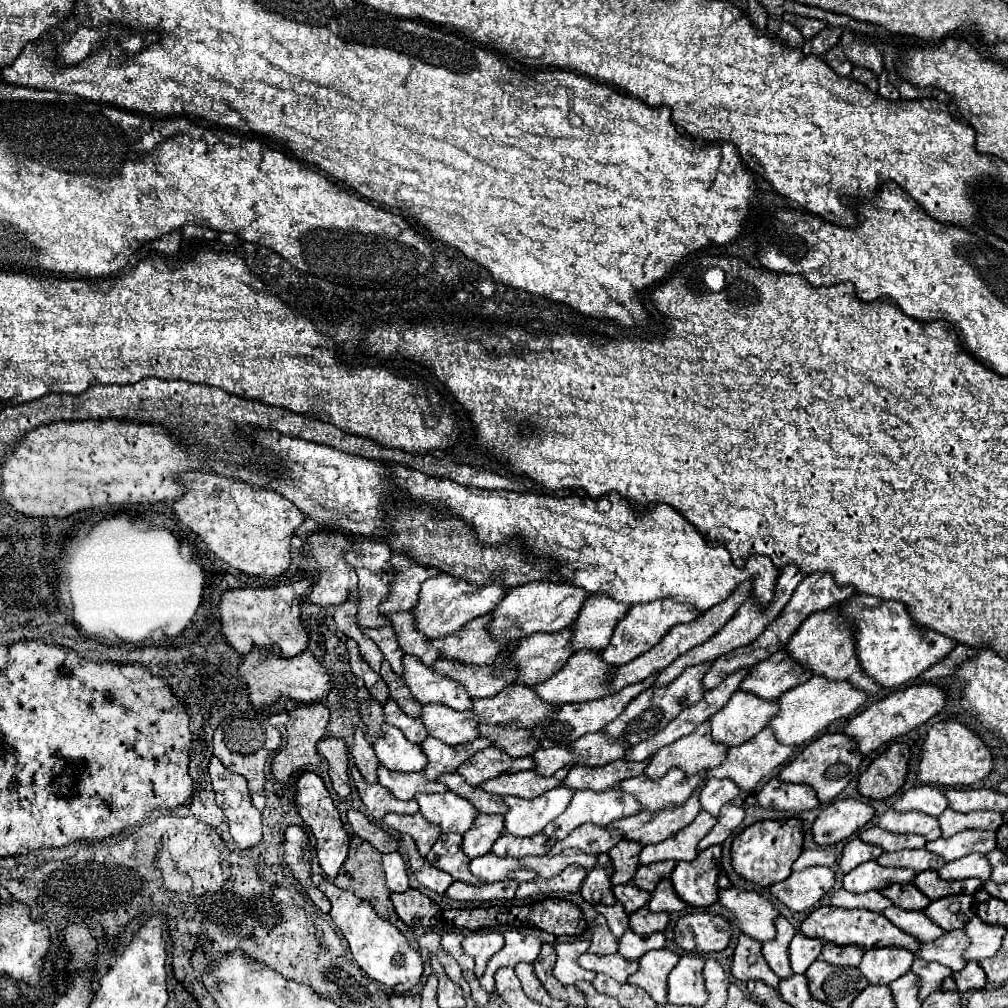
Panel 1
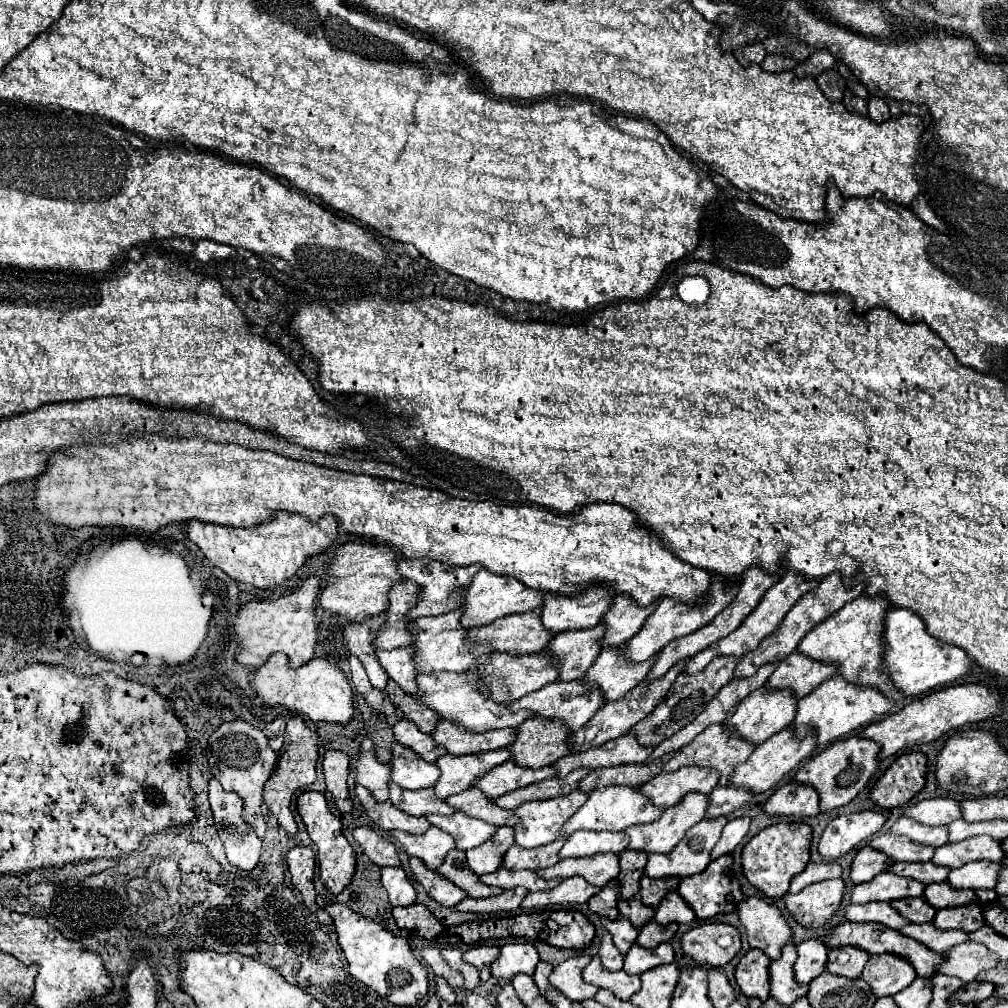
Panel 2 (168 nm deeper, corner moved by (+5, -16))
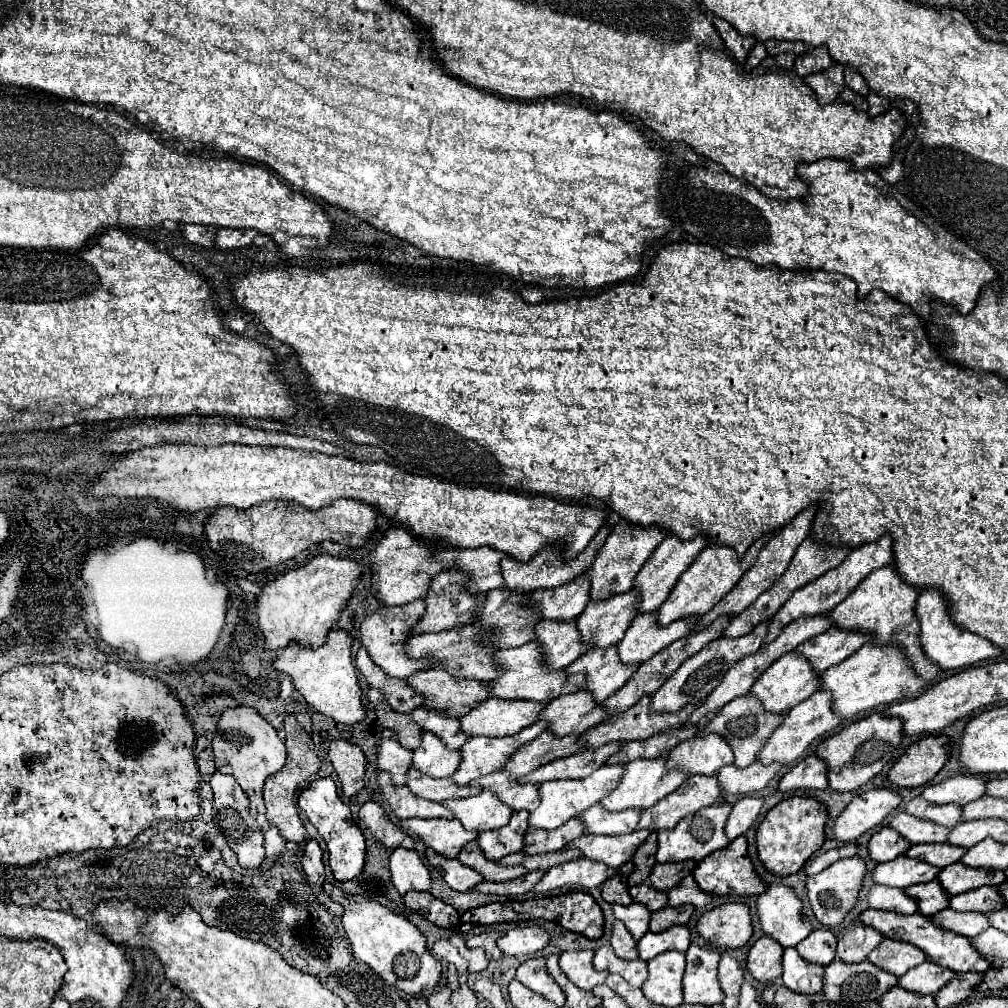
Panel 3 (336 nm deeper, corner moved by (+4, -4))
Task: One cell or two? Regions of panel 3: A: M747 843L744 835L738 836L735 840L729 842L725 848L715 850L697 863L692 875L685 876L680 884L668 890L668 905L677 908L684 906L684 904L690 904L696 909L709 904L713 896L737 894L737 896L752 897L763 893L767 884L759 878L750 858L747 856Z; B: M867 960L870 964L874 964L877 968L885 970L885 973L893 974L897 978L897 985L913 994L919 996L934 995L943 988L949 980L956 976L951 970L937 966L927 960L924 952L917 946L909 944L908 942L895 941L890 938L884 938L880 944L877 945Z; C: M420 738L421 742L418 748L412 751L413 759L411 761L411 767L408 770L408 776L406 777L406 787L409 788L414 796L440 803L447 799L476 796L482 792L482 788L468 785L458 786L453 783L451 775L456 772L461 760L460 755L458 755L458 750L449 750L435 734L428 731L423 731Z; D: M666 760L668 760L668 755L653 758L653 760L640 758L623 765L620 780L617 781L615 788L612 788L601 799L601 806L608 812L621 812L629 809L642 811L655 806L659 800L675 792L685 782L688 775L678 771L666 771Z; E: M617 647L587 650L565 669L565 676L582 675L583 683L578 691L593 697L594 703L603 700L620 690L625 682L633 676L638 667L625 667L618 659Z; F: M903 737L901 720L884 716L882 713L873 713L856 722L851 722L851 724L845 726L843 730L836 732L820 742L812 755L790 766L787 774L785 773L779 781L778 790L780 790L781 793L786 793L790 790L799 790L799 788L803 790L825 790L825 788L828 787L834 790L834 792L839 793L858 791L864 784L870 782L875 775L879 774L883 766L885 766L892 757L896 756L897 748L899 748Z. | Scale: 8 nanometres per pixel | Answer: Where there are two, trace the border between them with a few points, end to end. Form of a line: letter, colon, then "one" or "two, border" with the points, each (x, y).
A: two, border (692, 875), (695, 883), (702, 891), (713, 895)
B: two, border (926, 960), (915, 965), (897, 979)
C: two, border (411, 767), (430, 777), (450, 777)
D: one
E: one
F: two, border (812, 754), (816, 755), (825, 765), (828, 786)

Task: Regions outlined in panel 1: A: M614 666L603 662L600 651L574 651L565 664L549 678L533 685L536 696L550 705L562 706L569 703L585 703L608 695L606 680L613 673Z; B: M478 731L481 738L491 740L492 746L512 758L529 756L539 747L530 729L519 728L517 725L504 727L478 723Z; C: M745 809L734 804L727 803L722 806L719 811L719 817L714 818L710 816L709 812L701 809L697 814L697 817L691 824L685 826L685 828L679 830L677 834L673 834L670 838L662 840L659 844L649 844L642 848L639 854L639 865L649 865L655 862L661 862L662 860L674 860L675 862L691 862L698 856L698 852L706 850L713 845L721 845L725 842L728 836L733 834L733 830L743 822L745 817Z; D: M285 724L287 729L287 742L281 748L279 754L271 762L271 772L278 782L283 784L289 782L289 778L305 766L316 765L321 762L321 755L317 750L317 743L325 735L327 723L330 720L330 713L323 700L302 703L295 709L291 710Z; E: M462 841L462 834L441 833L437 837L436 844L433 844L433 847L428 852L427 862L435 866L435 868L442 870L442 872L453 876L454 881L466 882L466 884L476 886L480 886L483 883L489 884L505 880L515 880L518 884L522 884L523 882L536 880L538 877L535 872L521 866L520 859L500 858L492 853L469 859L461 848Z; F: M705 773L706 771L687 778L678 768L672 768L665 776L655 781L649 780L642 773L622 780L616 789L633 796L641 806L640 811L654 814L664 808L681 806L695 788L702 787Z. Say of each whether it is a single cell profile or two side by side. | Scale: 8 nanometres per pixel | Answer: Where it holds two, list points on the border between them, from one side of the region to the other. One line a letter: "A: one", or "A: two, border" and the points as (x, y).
A: one
B: one
C: two, border (717, 818), (711, 829), (697, 843), (696, 848), (698, 851)
D: one
E: two, border (470, 859), (468, 869), (484, 882)
F: one

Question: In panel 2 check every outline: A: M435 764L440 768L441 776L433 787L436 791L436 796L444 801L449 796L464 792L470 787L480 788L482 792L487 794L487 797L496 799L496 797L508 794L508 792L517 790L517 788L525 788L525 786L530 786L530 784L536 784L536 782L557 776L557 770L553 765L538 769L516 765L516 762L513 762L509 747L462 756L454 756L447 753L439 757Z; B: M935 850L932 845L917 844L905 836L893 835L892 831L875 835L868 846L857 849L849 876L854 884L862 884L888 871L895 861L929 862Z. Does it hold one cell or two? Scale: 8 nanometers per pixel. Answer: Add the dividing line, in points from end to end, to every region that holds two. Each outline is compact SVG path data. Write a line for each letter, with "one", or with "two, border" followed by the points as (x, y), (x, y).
A: two, border (511, 759), (487, 771), (475, 783), (475, 786)
B: two, border (868, 845), (883, 851), (894, 861)

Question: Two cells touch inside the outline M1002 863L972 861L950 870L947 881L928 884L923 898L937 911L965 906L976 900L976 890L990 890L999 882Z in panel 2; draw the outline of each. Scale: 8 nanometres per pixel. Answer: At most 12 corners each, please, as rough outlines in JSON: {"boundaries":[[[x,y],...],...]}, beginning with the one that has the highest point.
{"boundaries":[[[975,860],[951,869],[956,889],[990,890],[1002,863]],[[945,881],[928,884],[923,898],[938,911],[973,904],[976,892]]]}

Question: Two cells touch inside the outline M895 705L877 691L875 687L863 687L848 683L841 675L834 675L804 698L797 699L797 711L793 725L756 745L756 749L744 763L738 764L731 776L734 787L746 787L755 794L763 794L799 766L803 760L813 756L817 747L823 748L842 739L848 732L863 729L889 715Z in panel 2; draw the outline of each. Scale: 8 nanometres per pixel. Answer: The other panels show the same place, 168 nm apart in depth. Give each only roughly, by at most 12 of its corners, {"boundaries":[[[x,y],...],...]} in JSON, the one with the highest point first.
{"boundaries":[[[834,675],[797,699],[793,729],[823,748],[885,718],[875,687]],[[793,725],[756,745],[731,776],[763,794],[813,756],[817,735]]]}

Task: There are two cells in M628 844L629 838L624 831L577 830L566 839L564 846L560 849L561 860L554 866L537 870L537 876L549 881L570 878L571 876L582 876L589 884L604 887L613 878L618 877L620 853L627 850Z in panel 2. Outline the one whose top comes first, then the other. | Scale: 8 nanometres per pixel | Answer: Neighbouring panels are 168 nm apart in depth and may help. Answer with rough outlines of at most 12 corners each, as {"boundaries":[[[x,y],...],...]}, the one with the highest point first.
{"boundaries":[[[577,830],[560,857],[627,850],[624,831]],[[620,853],[561,859],[537,870],[553,881],[582,876],[604,887],[620,872]]]}

